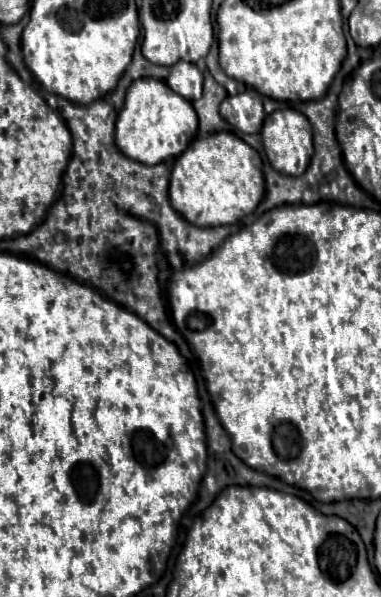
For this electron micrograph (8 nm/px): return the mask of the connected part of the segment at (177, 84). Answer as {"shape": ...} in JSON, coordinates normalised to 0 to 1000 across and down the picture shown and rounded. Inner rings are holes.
{"shape":[[[470,102],[449,112],[449,126],[438,132],[438,142],[470,156],[475,162],[512,169],[528,159],[533,149],[533,122],[517,116],[517,109],[491,106],[491,102]]]}

